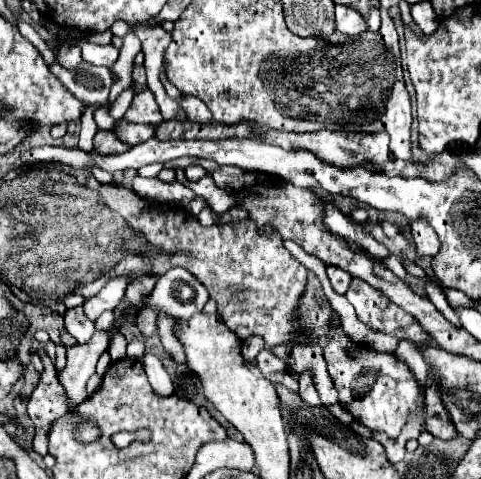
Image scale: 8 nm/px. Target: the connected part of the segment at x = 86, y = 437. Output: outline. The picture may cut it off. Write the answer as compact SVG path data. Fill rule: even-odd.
M84 421L79 425L75 436L81 442L92 442L92 440L98 438L98 428L94 428L92 423Z

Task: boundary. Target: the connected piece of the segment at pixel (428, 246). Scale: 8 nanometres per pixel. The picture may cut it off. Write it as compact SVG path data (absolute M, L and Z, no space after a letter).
M426 218L412 220L412 238L416 244L416 252L420 256L434 256L438 252L438 236L434 228L426 222Z

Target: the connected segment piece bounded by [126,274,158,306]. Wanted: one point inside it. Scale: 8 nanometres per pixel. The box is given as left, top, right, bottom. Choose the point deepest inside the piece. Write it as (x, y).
(141, 286)

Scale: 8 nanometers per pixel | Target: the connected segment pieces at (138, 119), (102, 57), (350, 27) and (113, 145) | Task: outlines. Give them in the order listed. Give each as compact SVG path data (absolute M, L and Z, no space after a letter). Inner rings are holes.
M142 90L134 96L132 106L124 114L124 120L130 124L160 124L164 118L158 110L154 94L150 90Z
M80 42L82 46L82 58L90 64L112 68L112 64L118 60L118 48L108 44L108 46L96 46L88 42Z
M336 6L336 30L348 36L358 36L360 32L368 30L368 24L354 8Z
M98 130L94 142L96 142L96 152L98 154L114 154L114 152L124 152L126 148L130 148L130 146L122 144L114 136L114 132L106 132L106 130Z

